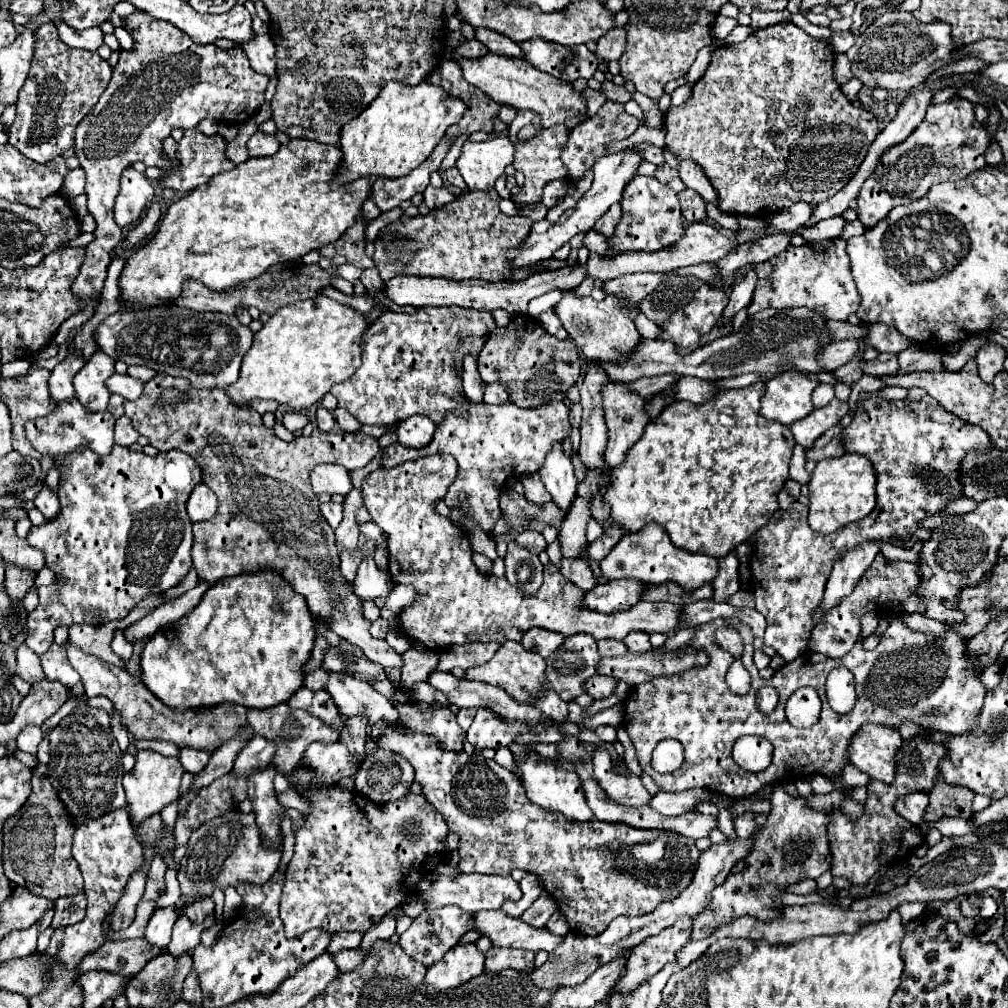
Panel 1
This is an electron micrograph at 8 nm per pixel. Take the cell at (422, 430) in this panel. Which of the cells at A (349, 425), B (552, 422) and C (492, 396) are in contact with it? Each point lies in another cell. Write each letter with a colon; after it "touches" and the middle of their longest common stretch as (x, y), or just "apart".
A: apart
B: touches (420, 448)
C: apart

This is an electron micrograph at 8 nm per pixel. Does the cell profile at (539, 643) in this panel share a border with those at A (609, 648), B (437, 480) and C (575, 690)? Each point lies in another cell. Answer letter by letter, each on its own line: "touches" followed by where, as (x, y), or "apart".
A: apart
B: touches (544, 629)
C: touches (556, 648)

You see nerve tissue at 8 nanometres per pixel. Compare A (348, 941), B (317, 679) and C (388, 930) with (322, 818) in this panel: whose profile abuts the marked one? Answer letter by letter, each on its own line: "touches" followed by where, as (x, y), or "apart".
A: touches (348, 932)
B: apart
C: touches (381, 919)

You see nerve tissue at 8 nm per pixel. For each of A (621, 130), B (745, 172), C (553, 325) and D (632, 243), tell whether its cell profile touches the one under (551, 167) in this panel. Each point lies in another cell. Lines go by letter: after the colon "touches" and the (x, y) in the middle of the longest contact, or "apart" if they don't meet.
A: touches (560, 156)
B: apart
C: apart
D: apart

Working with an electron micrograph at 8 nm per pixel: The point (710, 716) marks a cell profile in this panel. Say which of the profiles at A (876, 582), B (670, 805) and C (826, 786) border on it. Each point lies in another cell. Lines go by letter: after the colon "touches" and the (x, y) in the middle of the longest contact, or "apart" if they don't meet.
A: touches (832, 657)
B: touches (686, 790)
C: touches (822, 775)

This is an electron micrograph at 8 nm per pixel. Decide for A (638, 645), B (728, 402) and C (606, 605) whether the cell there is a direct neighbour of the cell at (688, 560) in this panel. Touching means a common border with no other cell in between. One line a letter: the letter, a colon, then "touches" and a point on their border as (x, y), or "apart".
A: apart
B: touches (672, 541)
C: touches (627, 577)

